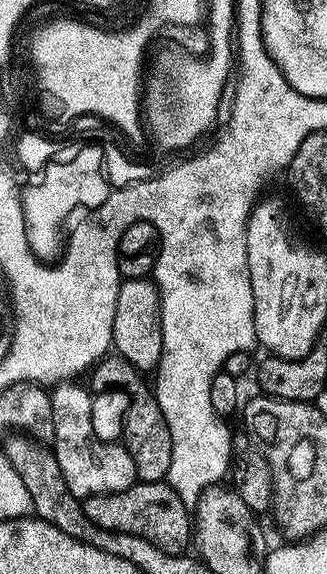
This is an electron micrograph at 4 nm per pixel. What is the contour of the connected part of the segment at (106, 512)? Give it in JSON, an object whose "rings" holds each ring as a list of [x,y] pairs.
{"rings":[[[167,482],[141,483],[115,491],[109,495],[91,495],[83,500],[84,515],[107,531],[130,533],[134,537],[142,537],[171,555],[182,555],[189,550],[192,538],[192,519],[190,507],[178,497],[178,493]]]}

